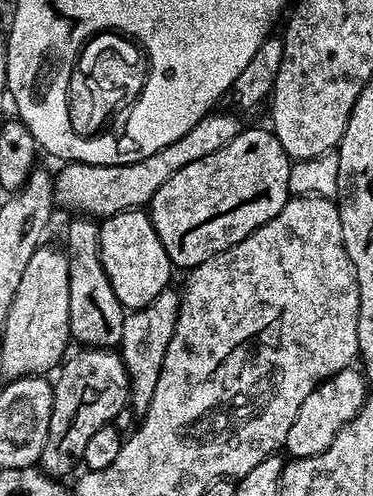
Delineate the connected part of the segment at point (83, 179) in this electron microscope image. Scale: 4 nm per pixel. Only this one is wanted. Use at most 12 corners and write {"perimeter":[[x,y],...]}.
{"perimeter":[[210,112],[175,143],[126,165],[62,164],[54,202],[113,217],[227,147],[243,122]]}

